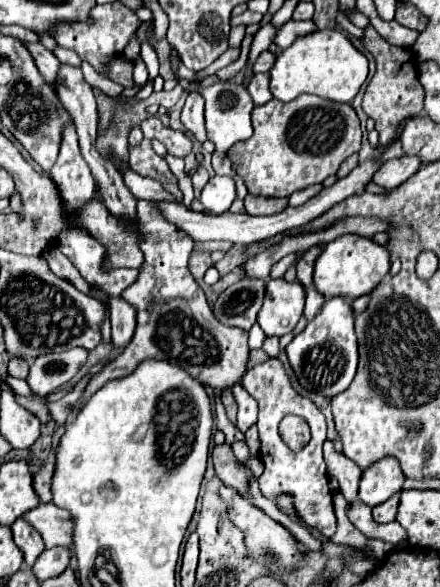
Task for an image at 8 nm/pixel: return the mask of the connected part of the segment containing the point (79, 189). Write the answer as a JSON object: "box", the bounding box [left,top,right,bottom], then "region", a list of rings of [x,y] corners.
{"box":[51,120,95,204],"region":[[[73,120],[63,126],[61,152],[55,166],[51,168],[51,178],[61,186],[63,196],[69,200],[69,204],[81,204],[81,200],[91,200],[95,194],[95,182],[91,178],[87,162],[81,156]]]}

